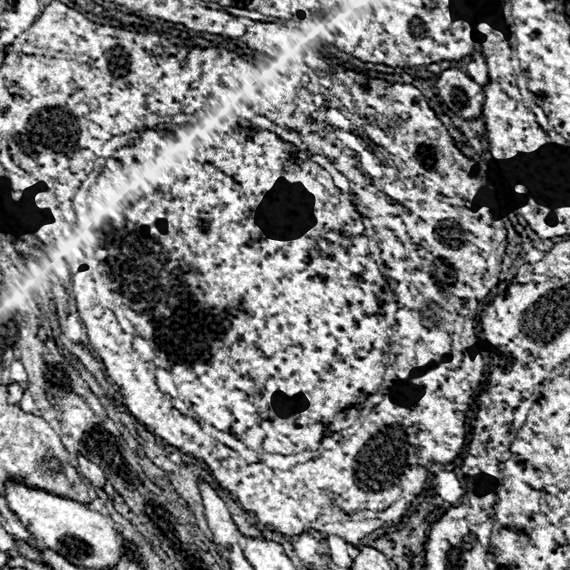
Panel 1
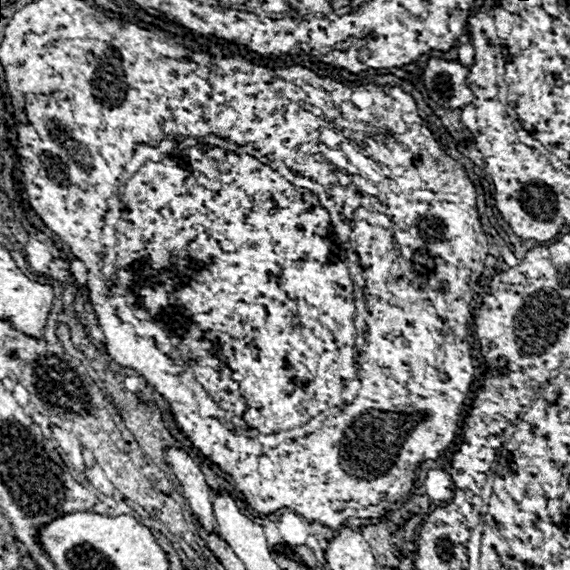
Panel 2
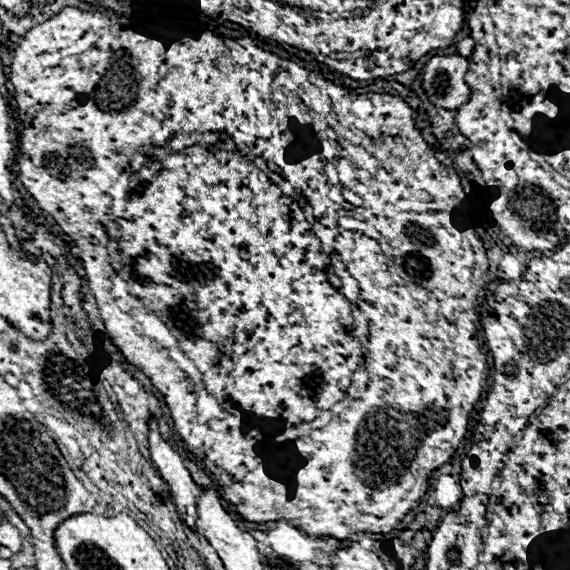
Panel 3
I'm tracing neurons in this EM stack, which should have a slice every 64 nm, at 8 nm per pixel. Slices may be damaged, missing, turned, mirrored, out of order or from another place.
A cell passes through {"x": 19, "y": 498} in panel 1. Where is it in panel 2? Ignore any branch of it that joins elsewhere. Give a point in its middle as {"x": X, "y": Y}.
{"x": 110, "y": 553}

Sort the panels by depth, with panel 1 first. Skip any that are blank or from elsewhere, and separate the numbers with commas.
1, 2, 3

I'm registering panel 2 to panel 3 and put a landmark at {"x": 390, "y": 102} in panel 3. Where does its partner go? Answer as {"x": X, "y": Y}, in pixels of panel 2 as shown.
{"x": 389, "y": 93}

